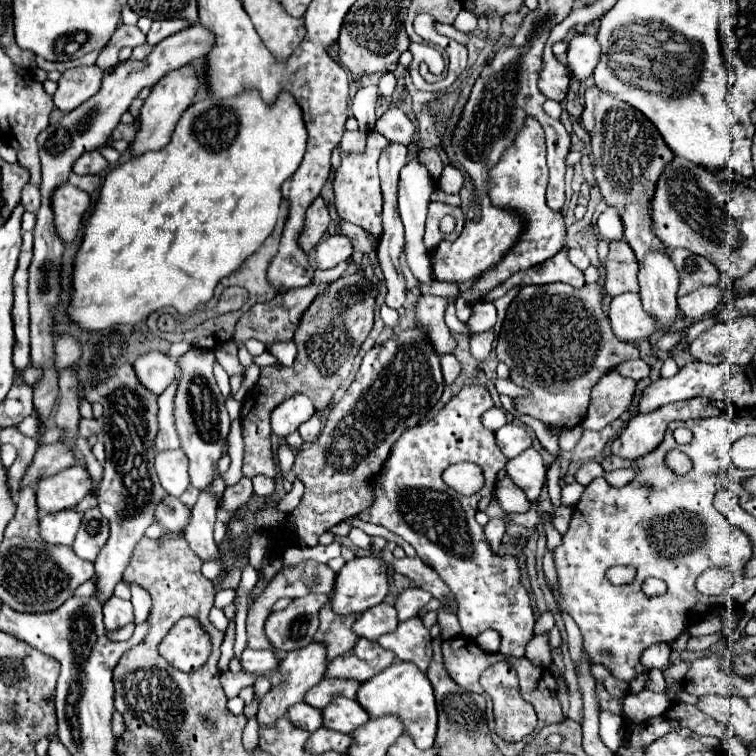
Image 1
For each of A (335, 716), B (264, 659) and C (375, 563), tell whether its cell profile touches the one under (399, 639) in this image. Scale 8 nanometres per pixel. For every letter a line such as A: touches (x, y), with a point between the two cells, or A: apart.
A: apart
B: apart
C: apart

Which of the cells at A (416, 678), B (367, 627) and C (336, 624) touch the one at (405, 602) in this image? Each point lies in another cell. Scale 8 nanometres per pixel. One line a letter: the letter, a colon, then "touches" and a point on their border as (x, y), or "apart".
A: apart
B: touches (396, 610)
C: apart

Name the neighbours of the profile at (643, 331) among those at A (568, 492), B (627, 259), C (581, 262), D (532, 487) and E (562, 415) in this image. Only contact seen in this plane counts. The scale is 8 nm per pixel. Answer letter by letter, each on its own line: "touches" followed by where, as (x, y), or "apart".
A: apart
B: touches (623, 293)
C: apart
D: apart
E: touches (611, 328)

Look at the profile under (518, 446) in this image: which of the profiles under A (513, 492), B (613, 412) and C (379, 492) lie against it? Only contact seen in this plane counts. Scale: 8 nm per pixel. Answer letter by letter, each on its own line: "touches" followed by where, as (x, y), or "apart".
A: apart
B: apart
C: touches (498, 448)

